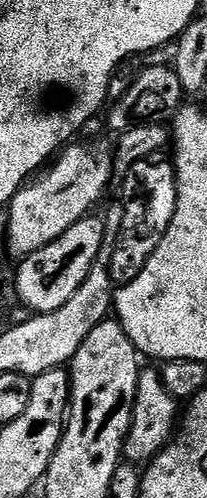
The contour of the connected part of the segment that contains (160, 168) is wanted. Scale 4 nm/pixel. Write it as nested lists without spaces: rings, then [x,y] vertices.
[[[138,160],[121,179],[122,212],[120,212],[120,232],[110,260],[110,276],[115,287],[132,283],[142,272],[154,249],[162,242],[177,208],[176,169],[171,162],[158,160]]]

